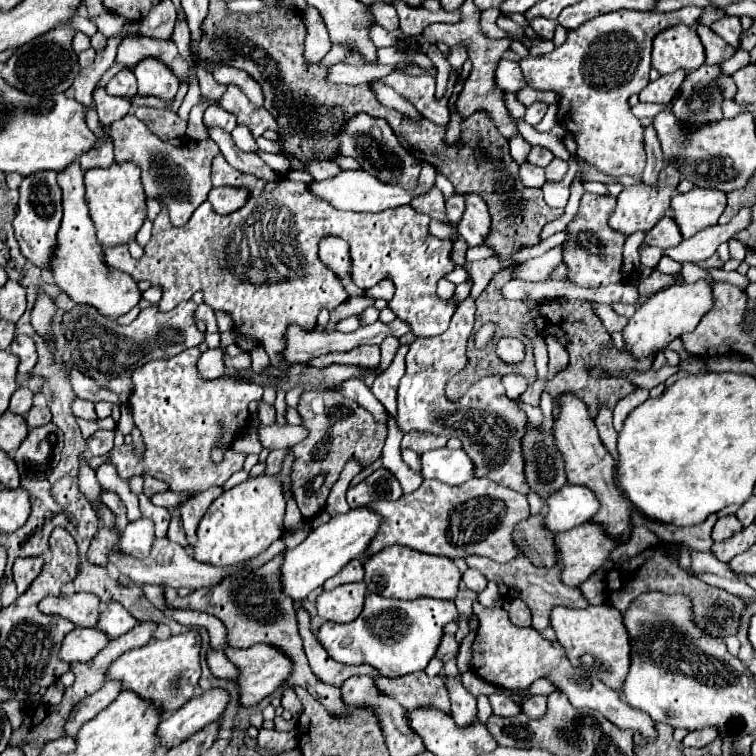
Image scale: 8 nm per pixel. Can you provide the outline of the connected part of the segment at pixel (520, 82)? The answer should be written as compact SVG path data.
M512 60L498 62L496 72L494 72L494 80L496 80L496 88L500 88L502 92L518 92L522 86L526 86L520 64L512 62Z

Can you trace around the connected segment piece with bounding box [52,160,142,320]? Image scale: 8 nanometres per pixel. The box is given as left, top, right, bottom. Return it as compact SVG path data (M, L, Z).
M74 160L66 172L58 174L58 186L64 190L64 218L58 232L58 248L52 264L54 280L76 304L94 306L98 312L102 312L102 316L116 320L128 314L140 302L142 292L130 274L114 270L104 262L104 254L94 236L94 224L88 214L84 196L84 172L78 160Z

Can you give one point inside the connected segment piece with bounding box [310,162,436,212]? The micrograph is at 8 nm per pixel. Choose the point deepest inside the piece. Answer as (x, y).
(359, 191)

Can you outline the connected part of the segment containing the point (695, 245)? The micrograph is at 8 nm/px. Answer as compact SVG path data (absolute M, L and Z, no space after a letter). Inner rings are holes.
M742 208L732 218L730 224L710 226L710 228L698 232L696 236L688 238L688 240L682 240L682 244L664 250L664 254L668 258L680 262L680 264L684 264L684 262L698 264L702 260L708 260L722 242L728 242L736 232L744 230L748 224L750 224L750 210L748 208Z

